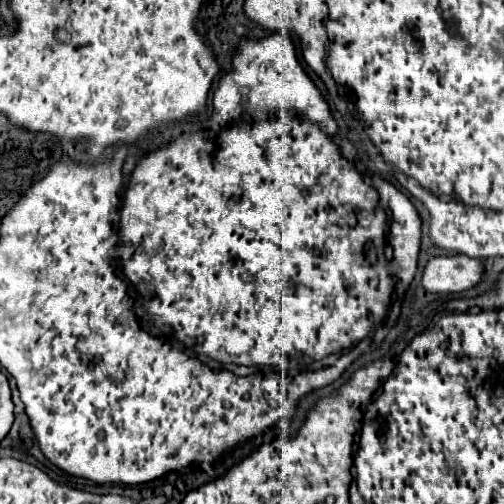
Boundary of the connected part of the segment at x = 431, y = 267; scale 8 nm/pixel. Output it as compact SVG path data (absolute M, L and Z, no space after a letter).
M454 255L436 257L428 263L422 285L434 293L462 293L476 287L484 279L484 263L480 259Z

